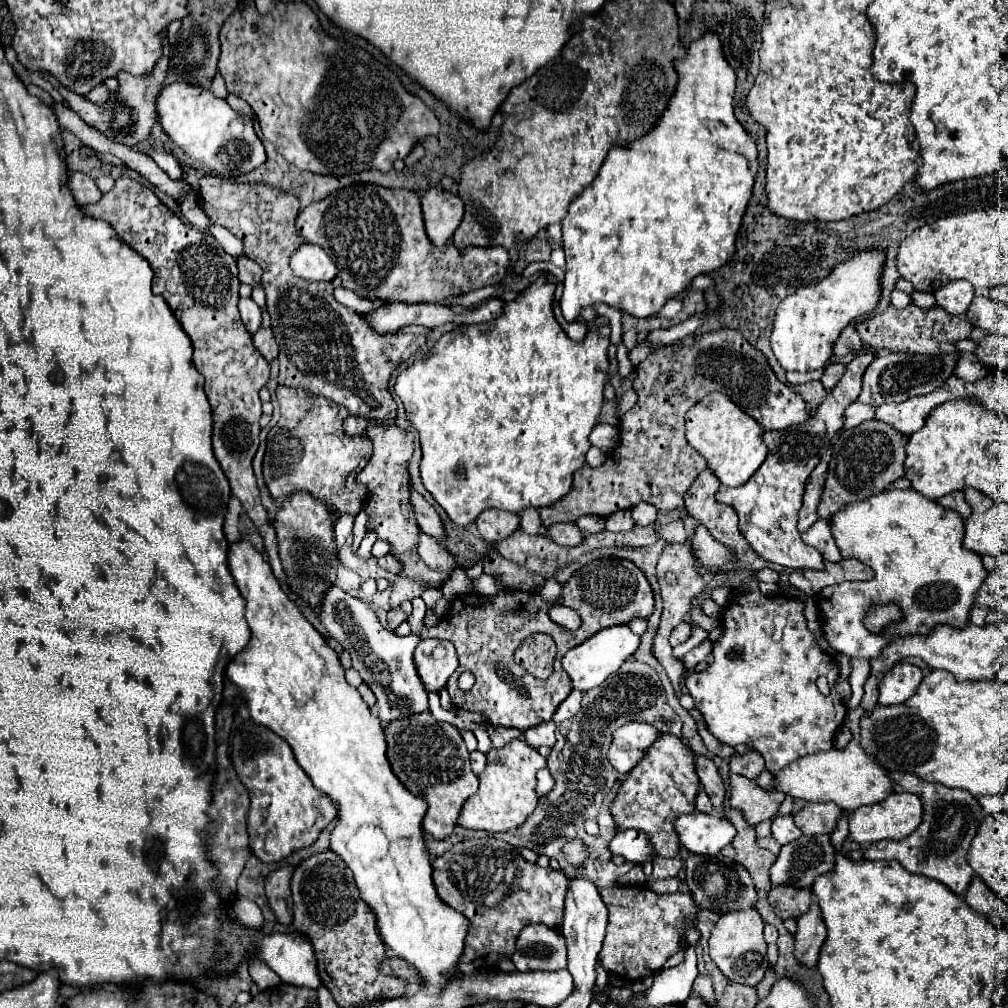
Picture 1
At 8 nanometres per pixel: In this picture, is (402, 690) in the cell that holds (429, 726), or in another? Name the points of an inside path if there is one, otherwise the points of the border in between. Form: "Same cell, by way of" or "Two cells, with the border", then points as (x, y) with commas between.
Two cells, with the border (384, 726), (390, 725), (394, 722), (398, 722), (399, 719), (410, 718), (410, 716), (416, 714), (430, 712)

